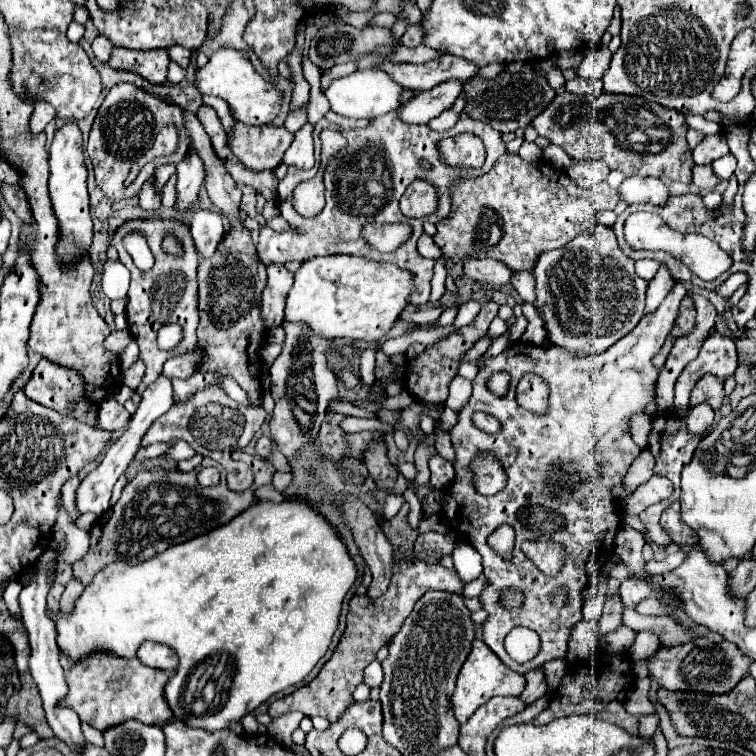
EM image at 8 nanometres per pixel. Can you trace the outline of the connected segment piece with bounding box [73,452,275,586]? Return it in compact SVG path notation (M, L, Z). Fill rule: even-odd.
M237 452L235 456L241 456L243 462L249 464L249 468L255 474L255 482L249 490L233 492L227 488L225 472L221 470L221 482L211 488L201 488L195 470L193 472L157 472L157 470L145 470L139 472L123 490L117 504L111 508L109 514L103 520L101 538L93 546L93 528L91 528L91 546L89 552L73 564L73 578L79 580L83 586L89 584L99 570L105 568L105 564L111 562L127 562L127 564L139 564L143 560L149 560L167 548L187 542L195 536L201 536L221 524L227 524L231 518L241 514L245 508L249 508L255 502L255 488L263 484L271 484L271 476L275 472L273 464L267 460L259 460L247 452Z

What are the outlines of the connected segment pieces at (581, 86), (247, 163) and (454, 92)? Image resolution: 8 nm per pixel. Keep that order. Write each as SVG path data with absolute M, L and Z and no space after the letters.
M573 78L573 80L567 80L567 82L565 82L565 88L567 88L567 92L579 94L579 96L585 96L585 94L595 94L595 96L599 96L601 90L603 90L603 82L601 82L601 80Z
M233 118L227 140L233 156L247 170L275 170L293 142L293 134L283 126L245 126Z
M449 80L445 84L437 84L431 90L415 94L407 104L397 110L399 120L405 124L427 124L431 118L449 110L457 96L461 94L461 82Z

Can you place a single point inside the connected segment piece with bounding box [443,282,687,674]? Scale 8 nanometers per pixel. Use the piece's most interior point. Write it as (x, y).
(583, 444)

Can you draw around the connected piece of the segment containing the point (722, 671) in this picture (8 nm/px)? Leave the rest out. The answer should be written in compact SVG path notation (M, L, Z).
M693 640L681 646L659 646L653 656L647 660L649 674L667 690L695 690L721 694L731 690L741 676L749 670L751 658L745 656L735 644L721 642L713 644L709 640Z

